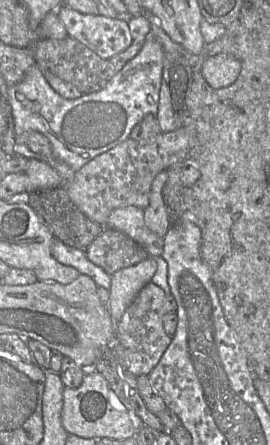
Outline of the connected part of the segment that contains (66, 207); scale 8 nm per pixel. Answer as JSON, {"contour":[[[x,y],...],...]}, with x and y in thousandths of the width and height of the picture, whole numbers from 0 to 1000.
{"contour":[[[244,422],[133,425],[107,434],[107,463],[141,483],[148,494],[174,508],[200,535],[237,548],[319,564],[344,539],[381,519],[393,508],[333,494],[259,447]]]}

